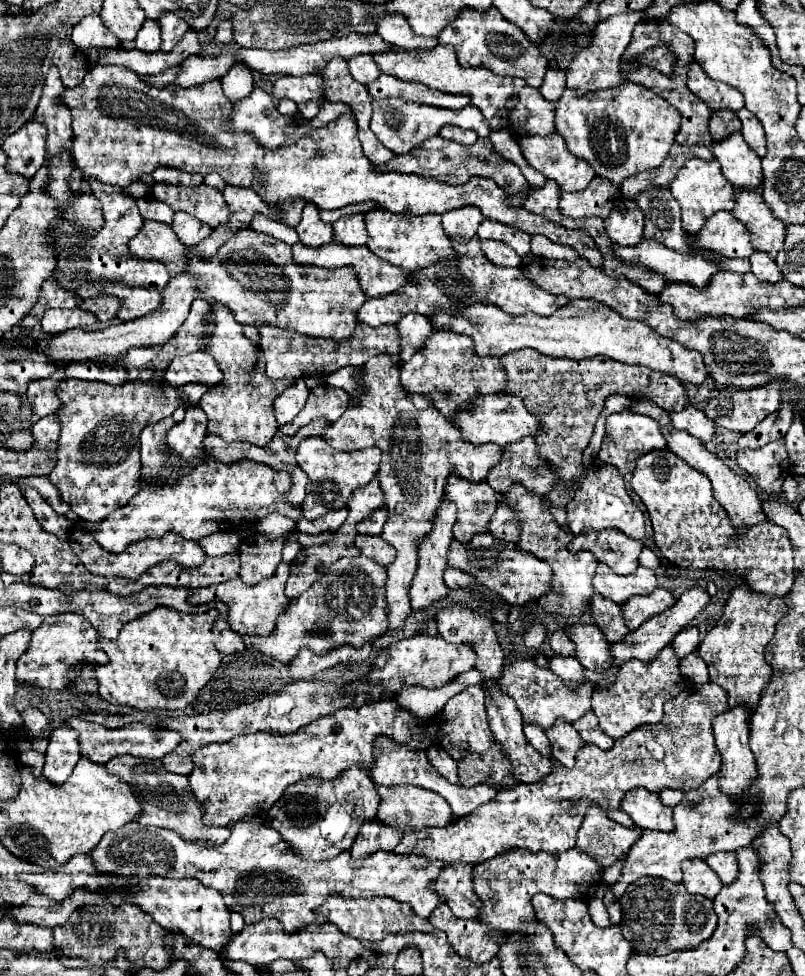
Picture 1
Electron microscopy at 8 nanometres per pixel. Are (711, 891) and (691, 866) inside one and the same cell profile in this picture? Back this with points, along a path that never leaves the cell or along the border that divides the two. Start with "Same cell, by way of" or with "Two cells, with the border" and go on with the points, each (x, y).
Same cell, by way of (707, 879)

